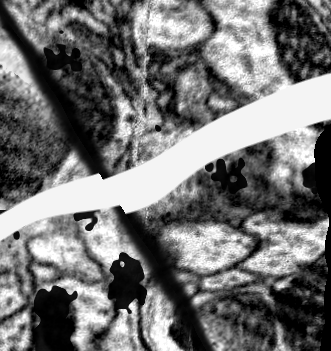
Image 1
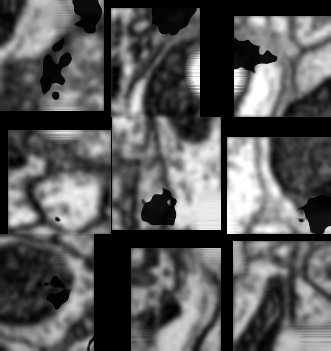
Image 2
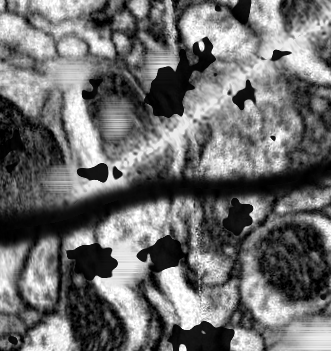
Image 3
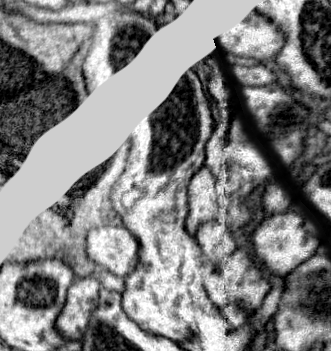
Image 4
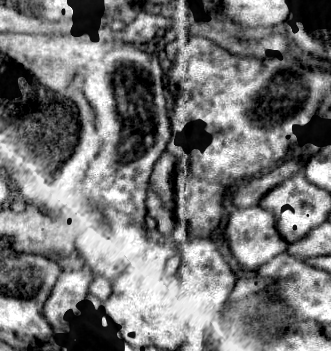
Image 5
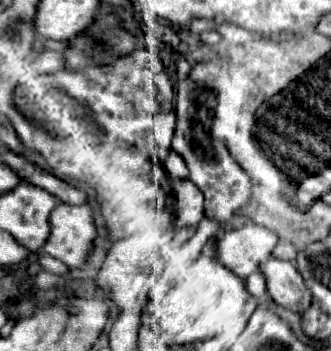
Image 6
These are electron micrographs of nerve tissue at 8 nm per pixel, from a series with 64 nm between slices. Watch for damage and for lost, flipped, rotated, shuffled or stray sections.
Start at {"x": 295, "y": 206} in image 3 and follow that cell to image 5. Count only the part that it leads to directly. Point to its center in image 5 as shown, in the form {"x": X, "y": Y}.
{"x": 327, "y": 239}

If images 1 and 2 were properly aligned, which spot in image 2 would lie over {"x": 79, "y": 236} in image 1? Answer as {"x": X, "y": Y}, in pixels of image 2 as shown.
{"x": 261, "y": 220}

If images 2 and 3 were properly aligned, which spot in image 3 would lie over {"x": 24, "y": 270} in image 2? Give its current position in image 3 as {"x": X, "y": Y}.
{"x": 293, "y": 246}

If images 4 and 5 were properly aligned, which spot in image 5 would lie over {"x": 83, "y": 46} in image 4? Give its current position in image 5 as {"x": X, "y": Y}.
{"x": 72, "y": 68}

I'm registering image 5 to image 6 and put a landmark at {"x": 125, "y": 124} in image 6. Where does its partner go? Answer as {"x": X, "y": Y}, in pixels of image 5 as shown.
{"x": 212, "y": 111}

